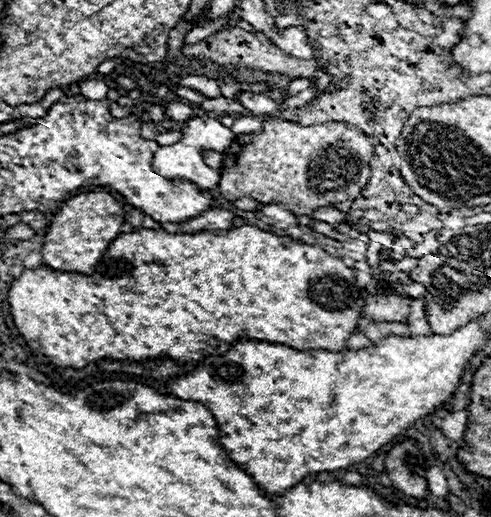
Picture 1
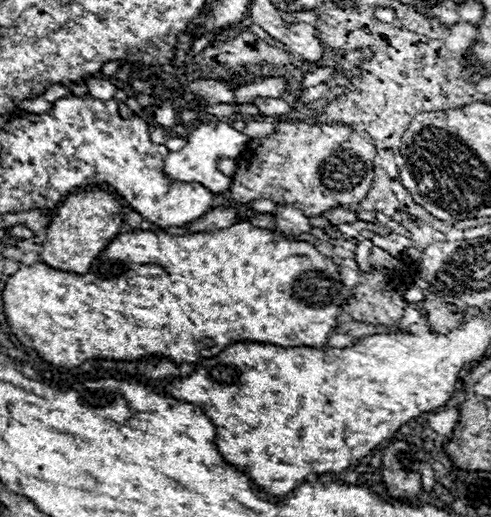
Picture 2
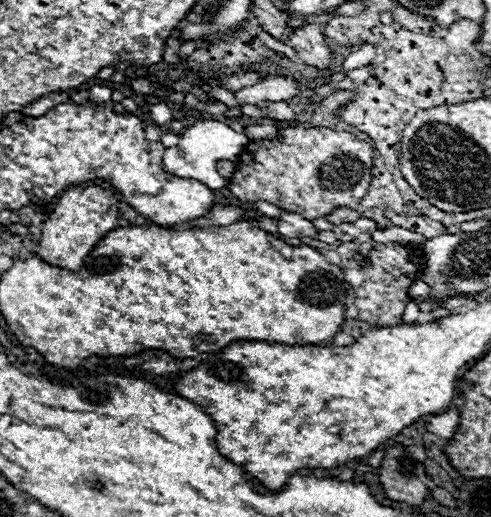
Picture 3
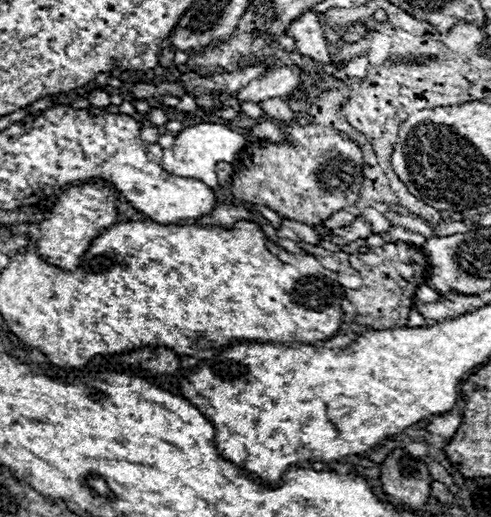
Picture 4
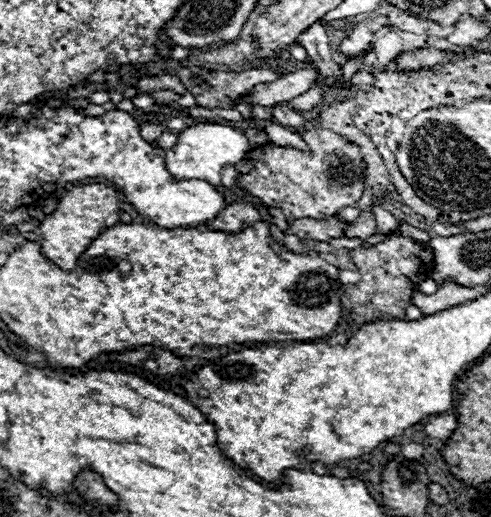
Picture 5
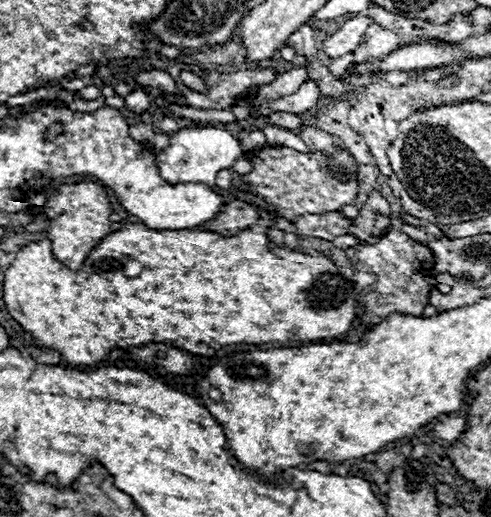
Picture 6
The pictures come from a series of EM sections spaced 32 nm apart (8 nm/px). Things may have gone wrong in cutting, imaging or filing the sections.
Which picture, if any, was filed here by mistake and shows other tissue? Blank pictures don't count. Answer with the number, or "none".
none

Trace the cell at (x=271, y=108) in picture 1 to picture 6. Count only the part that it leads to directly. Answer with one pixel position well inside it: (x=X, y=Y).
(x=287, y=120)

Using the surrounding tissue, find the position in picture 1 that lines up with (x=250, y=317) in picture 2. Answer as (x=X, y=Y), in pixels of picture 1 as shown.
(x=261, y=318)

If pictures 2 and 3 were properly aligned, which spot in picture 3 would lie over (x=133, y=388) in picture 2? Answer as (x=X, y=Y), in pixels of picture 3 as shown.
(x=133, y=385)

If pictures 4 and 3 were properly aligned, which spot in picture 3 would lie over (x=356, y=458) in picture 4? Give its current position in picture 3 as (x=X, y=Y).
(x=356, y=463)

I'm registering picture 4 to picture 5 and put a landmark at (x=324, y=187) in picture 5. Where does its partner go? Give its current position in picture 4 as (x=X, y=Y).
(x=319, y=190)

